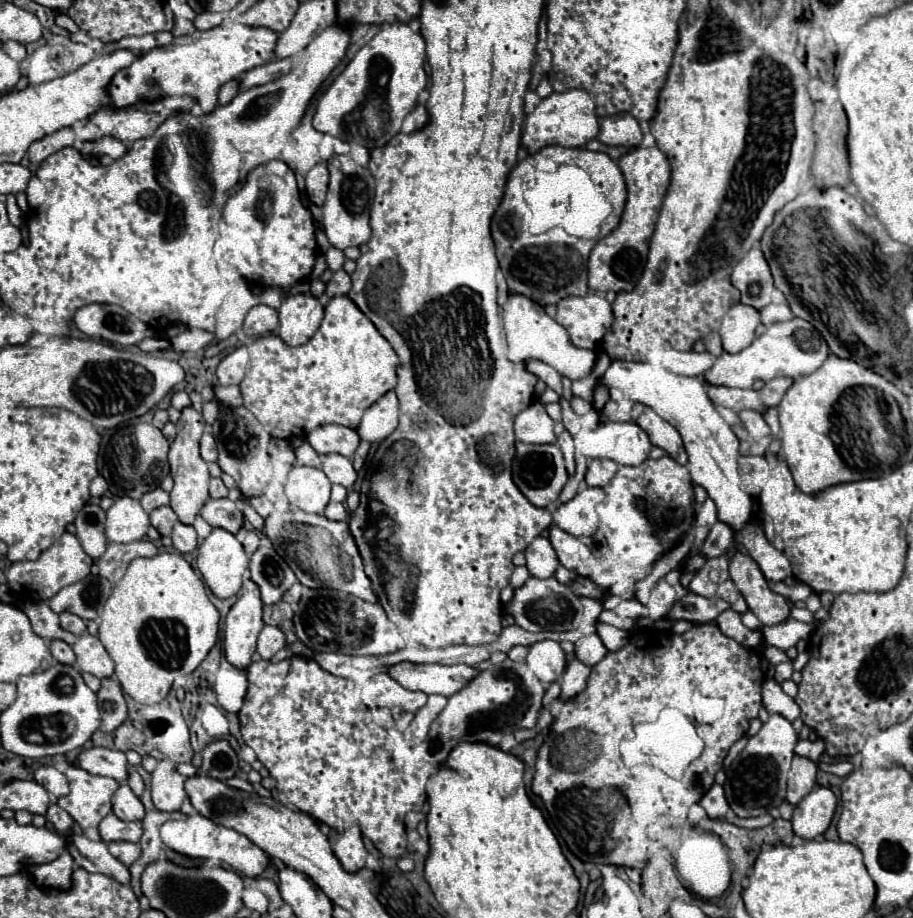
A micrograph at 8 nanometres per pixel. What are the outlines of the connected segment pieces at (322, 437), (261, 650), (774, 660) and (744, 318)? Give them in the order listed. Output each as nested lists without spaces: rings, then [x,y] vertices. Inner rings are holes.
[[[322,425],[306,435],[306,441],[314,447],[318,455],[338,453],[344,457],[352,457],[360,445],[360,437],[354,429],[344,425]]]
[[[264,625],[264,629],[258,635],[258,655],[262,659],[270,659],[284,645],[286,645],[286,635],[282,633],[282,629],[272,627],[272,625]]]
[[[770,646],[765,649],[764,657],[773,665],[776,666],[781,662],[789,660],[789,657],[785,654],[785,651],[776,647]]]
[[[742,303],[732,305],[718,327],[724,351],[738,353],[746,349],[754,341],[754,331],[758,325],[760,325],[760,313],[754,307]]]

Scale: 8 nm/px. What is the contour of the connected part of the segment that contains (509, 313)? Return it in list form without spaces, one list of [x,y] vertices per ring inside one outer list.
[[[508,295],[504,307],[502,307],[502,319],[504,319],[504,331],[508,339],[508,359],[510,361],[544,361],[552,365],[562,377],[568,379],[582,379],[586,377],[596,361],[596,353],[590,349],[578,349],[570,345],[568,333],[562,325],[558,325],[552,317],[546,315],[542,305],[536,301],[524,297],[524,295]]]

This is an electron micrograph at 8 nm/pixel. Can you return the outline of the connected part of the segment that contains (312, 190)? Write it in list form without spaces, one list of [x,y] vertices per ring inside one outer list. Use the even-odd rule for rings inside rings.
[[[318,163],[308,171],[306,189],[308,189],[308,199],[322,207],[326,199],[326,189],[328,189],[328,169],[324,163]]]

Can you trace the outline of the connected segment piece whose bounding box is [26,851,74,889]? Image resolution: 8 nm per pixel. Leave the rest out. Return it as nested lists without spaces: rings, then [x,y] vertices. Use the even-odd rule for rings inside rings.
[[[66,851],[62,857],[54,859],[52,863],[46,865],[34,865],[34,869],[26,869],[32,879],[44,887],[58,887],[58,889],[68,889],[72,885],[72,871],[74,871],[74,859]]]

